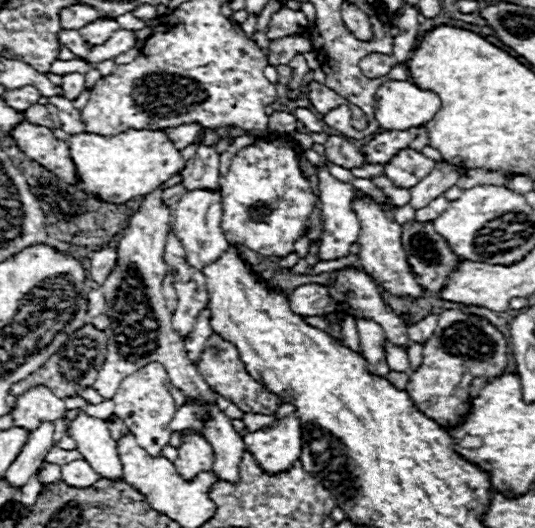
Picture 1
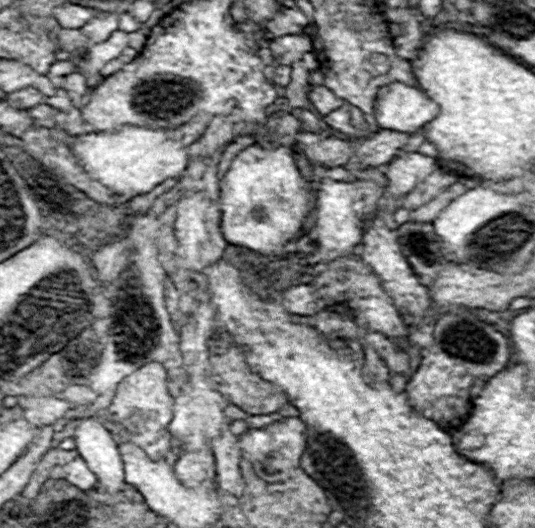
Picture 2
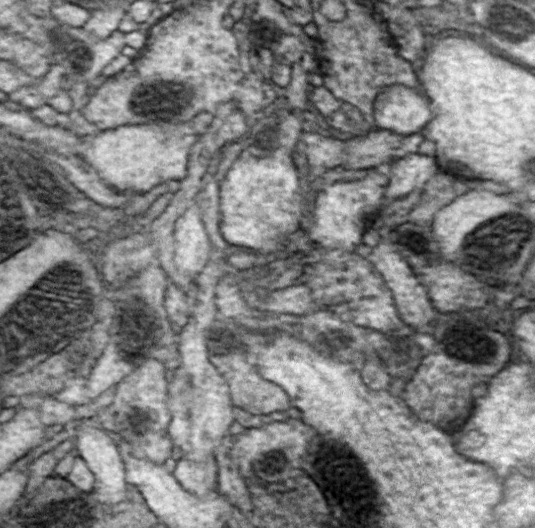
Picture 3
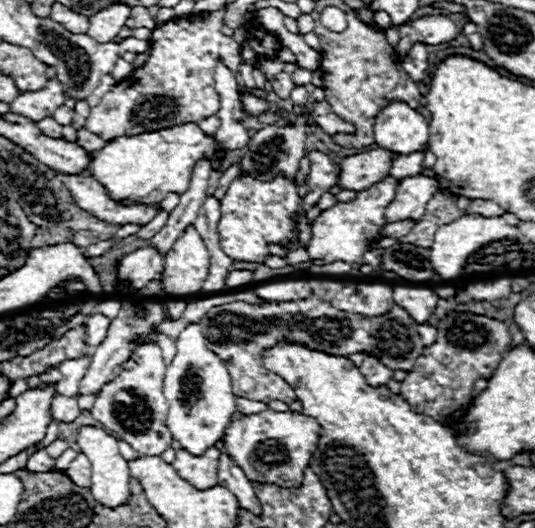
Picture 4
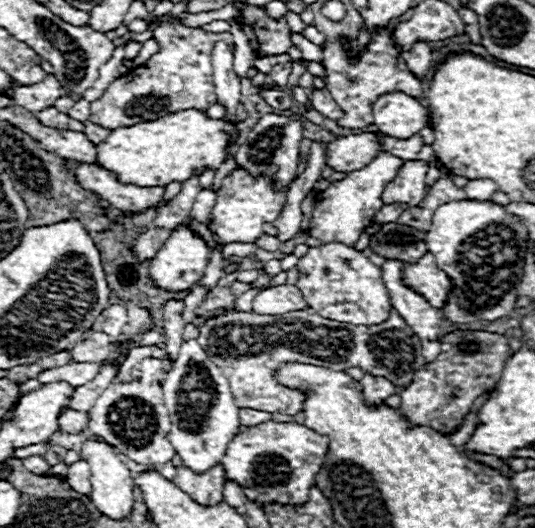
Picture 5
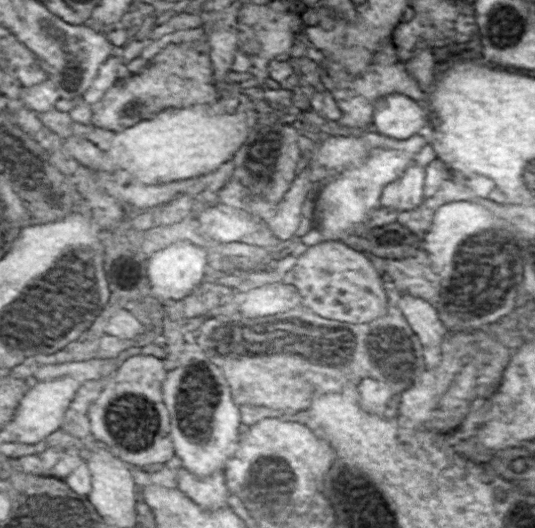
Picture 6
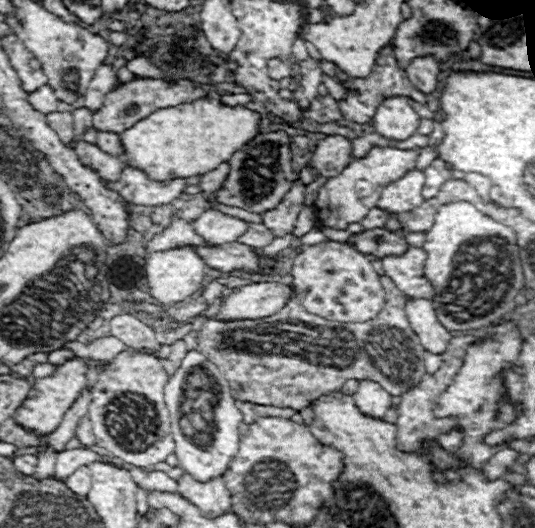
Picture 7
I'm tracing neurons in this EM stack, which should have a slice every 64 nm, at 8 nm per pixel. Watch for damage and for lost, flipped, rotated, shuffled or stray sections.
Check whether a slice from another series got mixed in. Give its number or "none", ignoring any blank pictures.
none

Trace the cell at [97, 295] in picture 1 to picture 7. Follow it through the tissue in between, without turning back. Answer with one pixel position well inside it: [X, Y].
[133, 334]

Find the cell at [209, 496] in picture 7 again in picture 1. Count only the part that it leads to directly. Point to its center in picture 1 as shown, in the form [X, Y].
[195, 456]

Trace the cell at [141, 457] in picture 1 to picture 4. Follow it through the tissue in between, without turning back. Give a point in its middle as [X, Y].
[192, 515]

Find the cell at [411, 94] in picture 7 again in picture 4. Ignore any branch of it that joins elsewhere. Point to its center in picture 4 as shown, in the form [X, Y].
[361, 72]

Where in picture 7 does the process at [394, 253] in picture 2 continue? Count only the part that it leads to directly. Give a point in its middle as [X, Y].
[436, 339]

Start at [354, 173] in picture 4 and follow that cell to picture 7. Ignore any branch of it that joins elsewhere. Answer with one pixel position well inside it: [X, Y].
[331, 155]

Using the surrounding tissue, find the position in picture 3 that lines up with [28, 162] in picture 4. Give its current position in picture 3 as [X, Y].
[27, 147]

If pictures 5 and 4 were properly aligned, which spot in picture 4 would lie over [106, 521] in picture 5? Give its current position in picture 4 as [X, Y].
[106, 515]

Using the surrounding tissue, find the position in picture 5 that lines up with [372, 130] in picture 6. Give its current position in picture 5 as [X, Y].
[372, 130]

